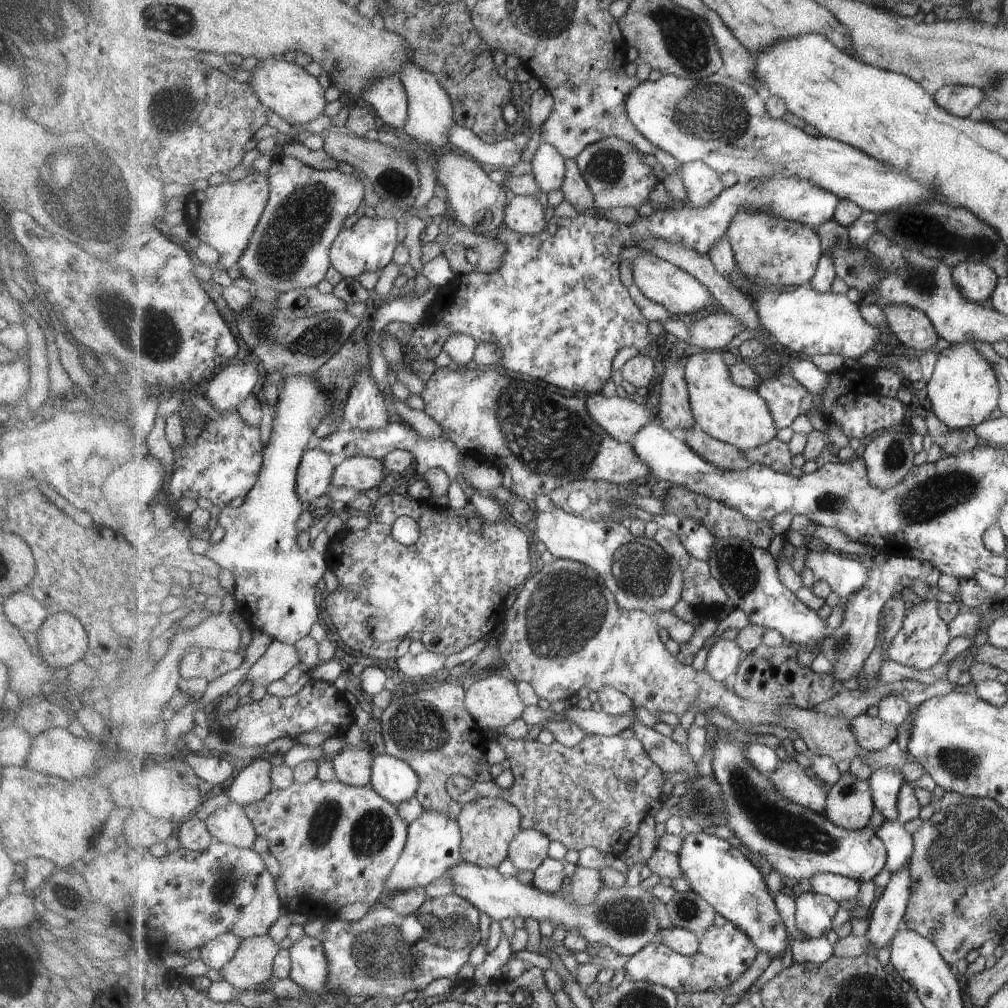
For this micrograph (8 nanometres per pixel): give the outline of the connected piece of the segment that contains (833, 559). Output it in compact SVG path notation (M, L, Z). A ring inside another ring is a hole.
M809 551L805 557L806 567L813 573L815 580L825 580L841 600L857 594L871 576L871 568L867 568L857 558L849 559L834 551Z

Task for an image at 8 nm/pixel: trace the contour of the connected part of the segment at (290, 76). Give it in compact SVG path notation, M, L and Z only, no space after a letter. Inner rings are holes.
M283 55L269 56L261 60L259 66L252 71L249 83L263 105L283 117L292 126L293 131L297 124L309 124L314 122L315 118L323 116L327 108L325 88L319 84L319 80L308 74L305 68L286 62Z

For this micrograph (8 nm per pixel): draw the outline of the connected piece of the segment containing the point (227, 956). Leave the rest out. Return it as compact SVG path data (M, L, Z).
M226 933L201 949L201 960L208 971L221 971L235 958L244 940L235 934Z

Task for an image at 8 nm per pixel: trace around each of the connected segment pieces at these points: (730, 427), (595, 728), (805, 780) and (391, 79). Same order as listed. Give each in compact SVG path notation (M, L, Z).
M705 350L690 355L684 362L690 404L697 427L716 440L731 444L741 451L768 444L778 437L779 428L767 400L757 389L735 384L731 368L725 364L722 353Z
M568 705L563 710L563 716L569 722L575 722L581 730L585 730L590 735L615 736L621 734L623 730L631 729L635 716L633 713L625 715L611 715L604 711L581 710L577 706Z
M784 738L781 740L781 745L787 750L788 758L781 762L781 766L775 772L768 775L771 776L771 782L783 796L787 796L787 800L797 802L815 812L825 813L829 791L825 792L820 782L809 778L809 774L797 762L794 741Z
M389 74L371 82L371 86L360 96L370 104L382 126L404 135L409 120L409 102L399 74Z

